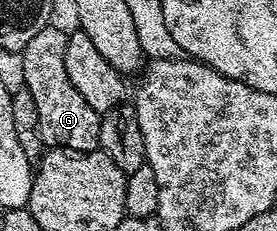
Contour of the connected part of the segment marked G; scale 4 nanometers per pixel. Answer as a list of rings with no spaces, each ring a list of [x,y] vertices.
[[[57,25],[45,26],[21,50],[24,66],[25,89],[32,94],[36,109],[40,112],[40,136],[47,147],[75,152],[99,149],[100,124],[102,119],[72,88],[68,72],[64,69],[64,48],[67,31],[57,30]]]

